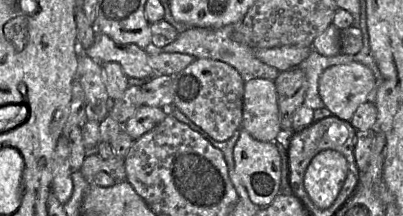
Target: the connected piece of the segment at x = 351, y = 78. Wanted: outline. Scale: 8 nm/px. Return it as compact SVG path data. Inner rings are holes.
M350 62L327 68L319 78L318 93L332 115L350 122L374 86L373 72L361 63Z

